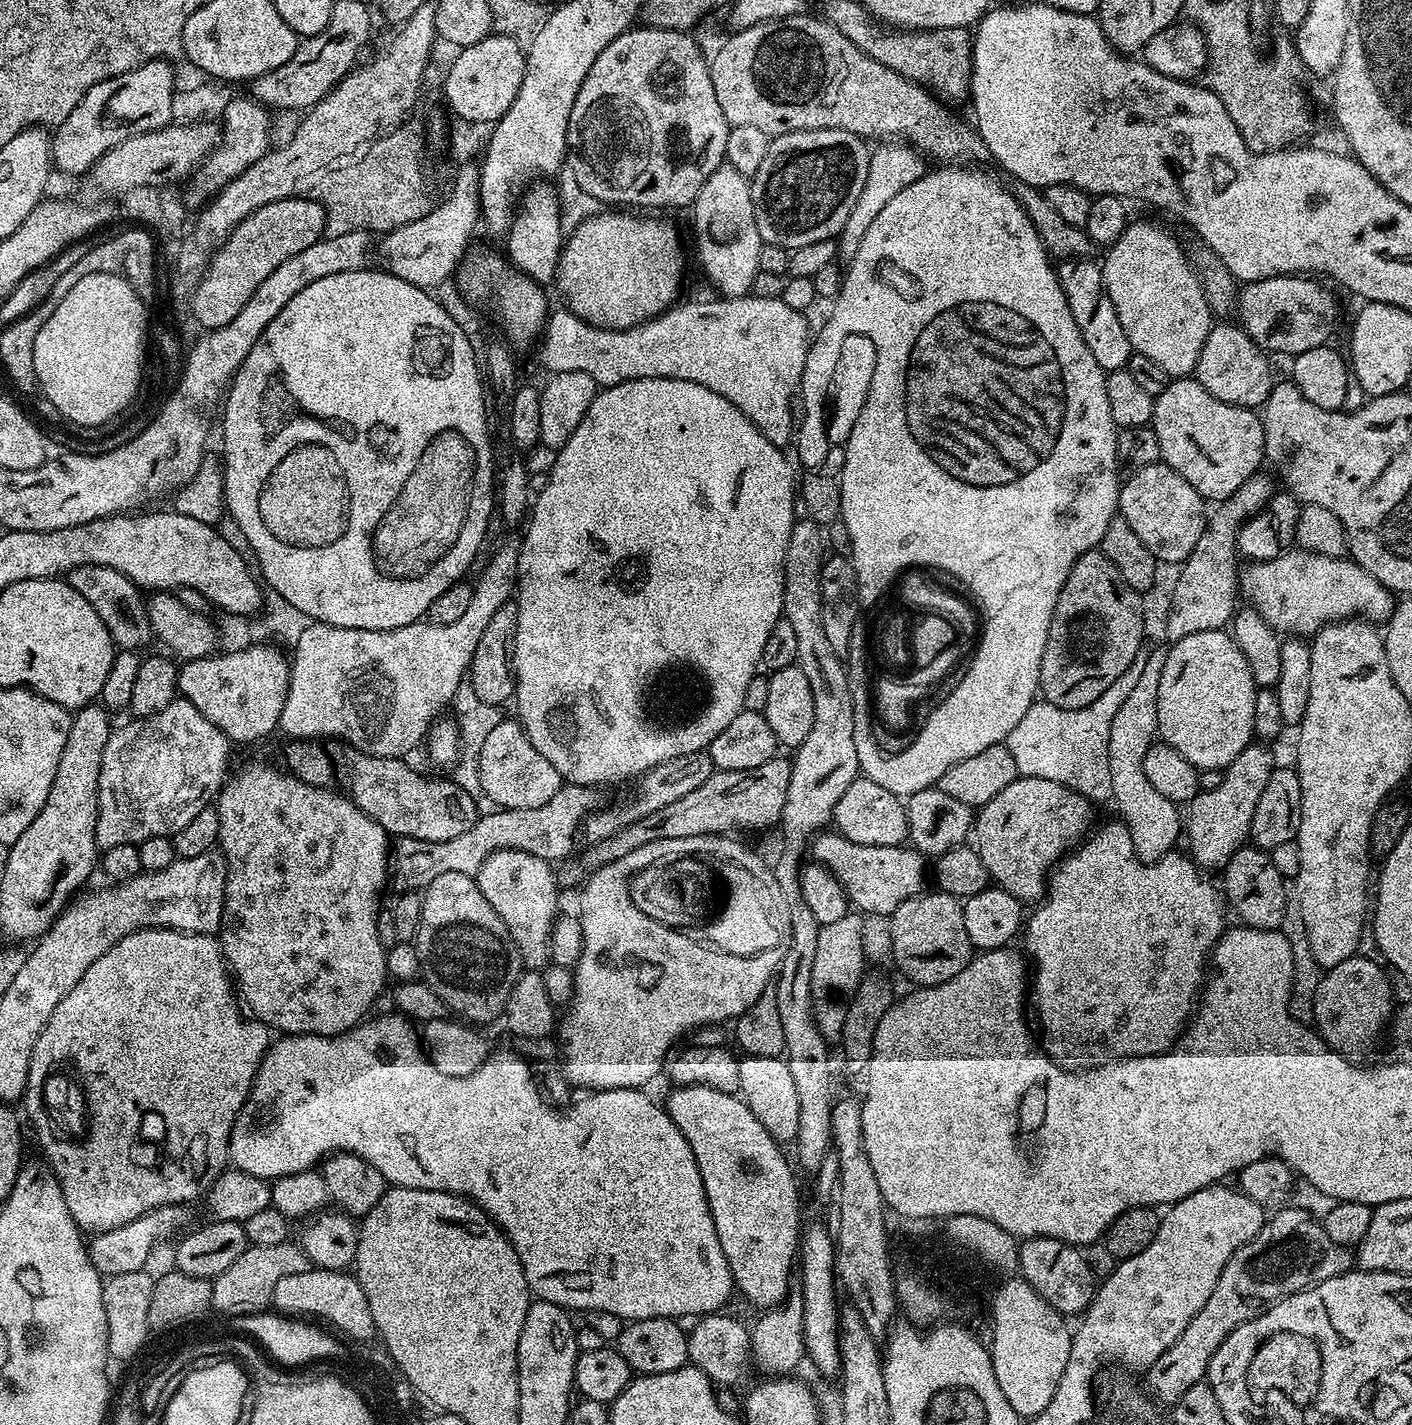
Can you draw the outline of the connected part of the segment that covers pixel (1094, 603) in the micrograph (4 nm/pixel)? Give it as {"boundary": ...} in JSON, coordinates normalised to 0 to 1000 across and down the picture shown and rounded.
{"boundary":[[[774,386],[763,392],[758,400],[758,403],[755,406],[755,408],[752,411],[752,414],[749,417],[749,422],[746,425],[746,431],[745,432],[744,442],[741,448],[741,456],[738,459],[736,485],[742,493],[750,497],[757,497],[758,498],[768,497],[772,495],[772,493],[775,493],[789,479],[792,479],[792,476],[795,476],[795,473],[797,473],[797,470],[802,467],[803,462],[808,460],[809,455],[807,454],[810,452],[810,424],[807,421],[809,421],[808,416],[805,415],[800,411],[797,411],[797,406],[795,406],[795,403],[792,403],[789,394],[786,394],[786,392],[783,392],[781,387]]]}

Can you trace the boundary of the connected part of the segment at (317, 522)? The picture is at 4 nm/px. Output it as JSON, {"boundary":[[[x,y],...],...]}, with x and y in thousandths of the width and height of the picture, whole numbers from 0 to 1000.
{"boundary":[[[212,309],[212,312],[207,312],[203,321],[194,327],[188,337],[184,337],[184,342],[181,342],[181,362],[184,362],[184,371],[187,371],[195,382],[201,382],[201,385],[221,387],[223,385],[236,382],[243,375],[245,367],[244,331],[239,327],[237,319],[222,309]]]}

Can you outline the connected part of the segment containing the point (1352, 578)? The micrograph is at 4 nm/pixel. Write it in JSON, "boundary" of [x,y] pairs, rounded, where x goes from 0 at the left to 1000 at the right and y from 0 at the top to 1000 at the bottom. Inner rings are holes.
{"boundary":[[[909,386],[905,392],[894,394],[887,394],[880,401],[880,415],[885,418],[886,426],[892,430],[892,433],[903,441],[904,444],[914,445],[918,448],[928,448],[935,441],[947,435],[965,434],[970,436],[980,436],[986,432],[987,426],[987,416],[984,415],[976,406],[973,406],[965,397],[957,392],[940,390],[933,387],[923,386]]]}

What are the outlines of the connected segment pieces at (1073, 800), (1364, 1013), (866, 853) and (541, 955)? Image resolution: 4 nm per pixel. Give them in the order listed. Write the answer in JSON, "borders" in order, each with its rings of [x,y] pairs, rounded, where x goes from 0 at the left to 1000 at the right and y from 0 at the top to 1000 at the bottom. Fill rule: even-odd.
{"borders":[[[[720,544],[720,547],[712,552],[712,554],[708,556],[705,560],[701,560],[701,563],[696,564],[691,571],[687,592],[691,596],[693,602],[695,602],[695,608],[698,608],[705,622],[718,627],[718,630],[724,633],[734,633],[739,629],[742,622],[745,610],[754,603],[757,596],[763,594],[771,586],[774,580],[773,567],[774,562],[770,559],[749,549],[744,549],[744,546]]],[[[965,669],[953,672],[953,675],[948,675],[948,678],[940,680],[933,689],[933,695],[931,698],[928,718],[935,729],[938,730],[948,740],[955,742],[966,741],[977,730],[977,726],[981,726],[984,716],[987,712],[986,705],[986,691],[983,685],[972,674],[968,674]]],[[[584,582],[574,590],[574,603],[587,609],[591,616],[598,622],[603,636],[618,643],[631,644],[632,639],[639,633],[655,625],[655,601],[645,594],[613,594],[606,592],[591,582]]],[[[356,595],[347,599],[336,615],[344,633],[347,633],[353,644],[358,647],[358,653],[361,653],[367,664],[369,674],[377,681],[385,681],[391,674],[391,653],[395,645],[394,636],[397,634],[397,629],[394,627],[395,615],[391,609],[389,604],[378,599]]]]}

